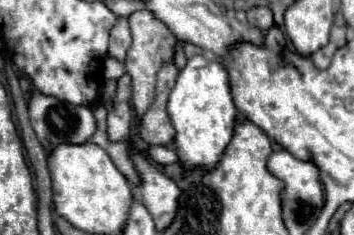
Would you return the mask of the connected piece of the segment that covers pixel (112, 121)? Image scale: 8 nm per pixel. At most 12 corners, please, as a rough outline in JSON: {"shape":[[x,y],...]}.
{"shape":[[131,76],[117,80],[107,116],[109,140],[119,142],[131,124]]}

